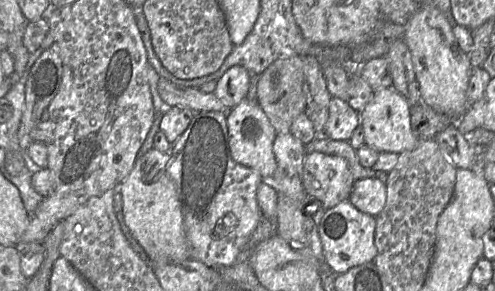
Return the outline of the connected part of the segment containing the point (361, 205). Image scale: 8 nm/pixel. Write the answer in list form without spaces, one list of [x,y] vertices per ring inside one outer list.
[[[362,178],[355,181],[350,202],[359,211],[376,217],[384,208],[387,186],[378,178]]]

